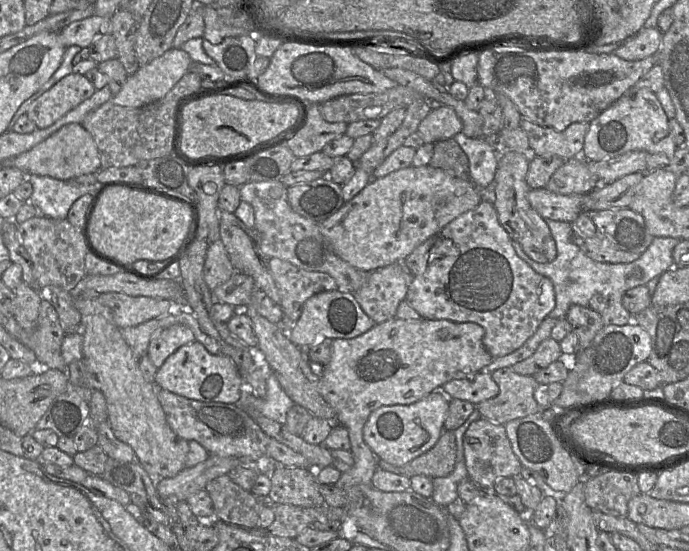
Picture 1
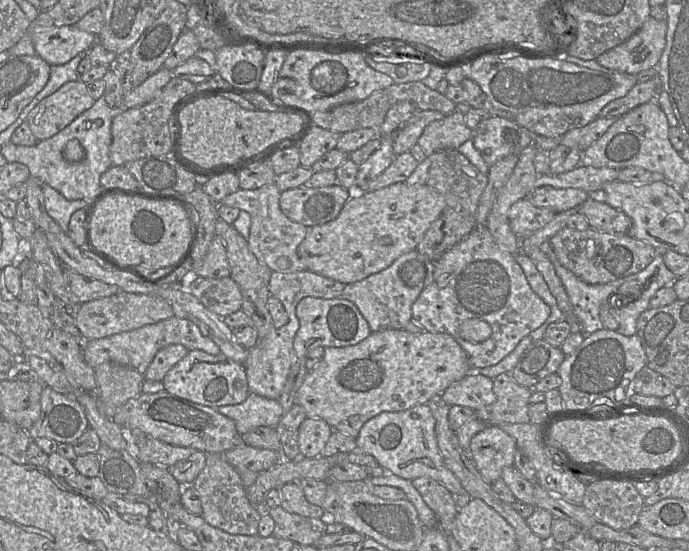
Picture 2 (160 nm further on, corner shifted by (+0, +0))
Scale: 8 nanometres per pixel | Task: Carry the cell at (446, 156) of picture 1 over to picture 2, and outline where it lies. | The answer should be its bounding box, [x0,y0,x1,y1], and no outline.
[416,149,488,261]

